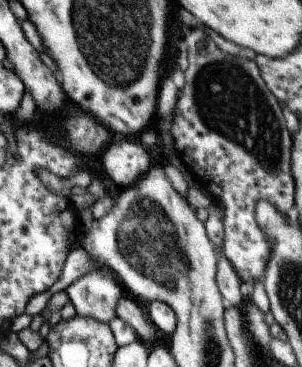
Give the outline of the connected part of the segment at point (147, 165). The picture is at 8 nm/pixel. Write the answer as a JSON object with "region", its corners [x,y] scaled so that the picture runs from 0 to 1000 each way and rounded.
{"region":[[[374,379],[331,425],[338,460],[401,515],[454,499],[500,460],[497,414],[450,379]]]}

